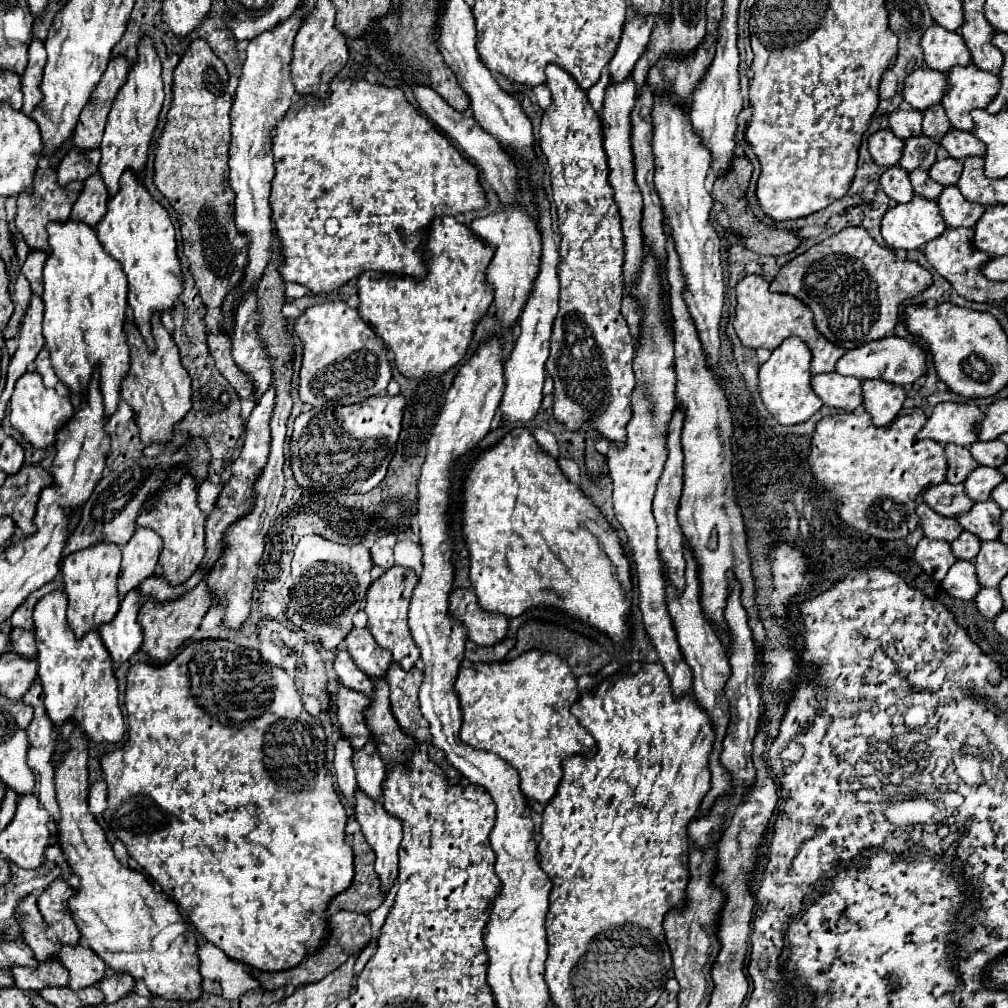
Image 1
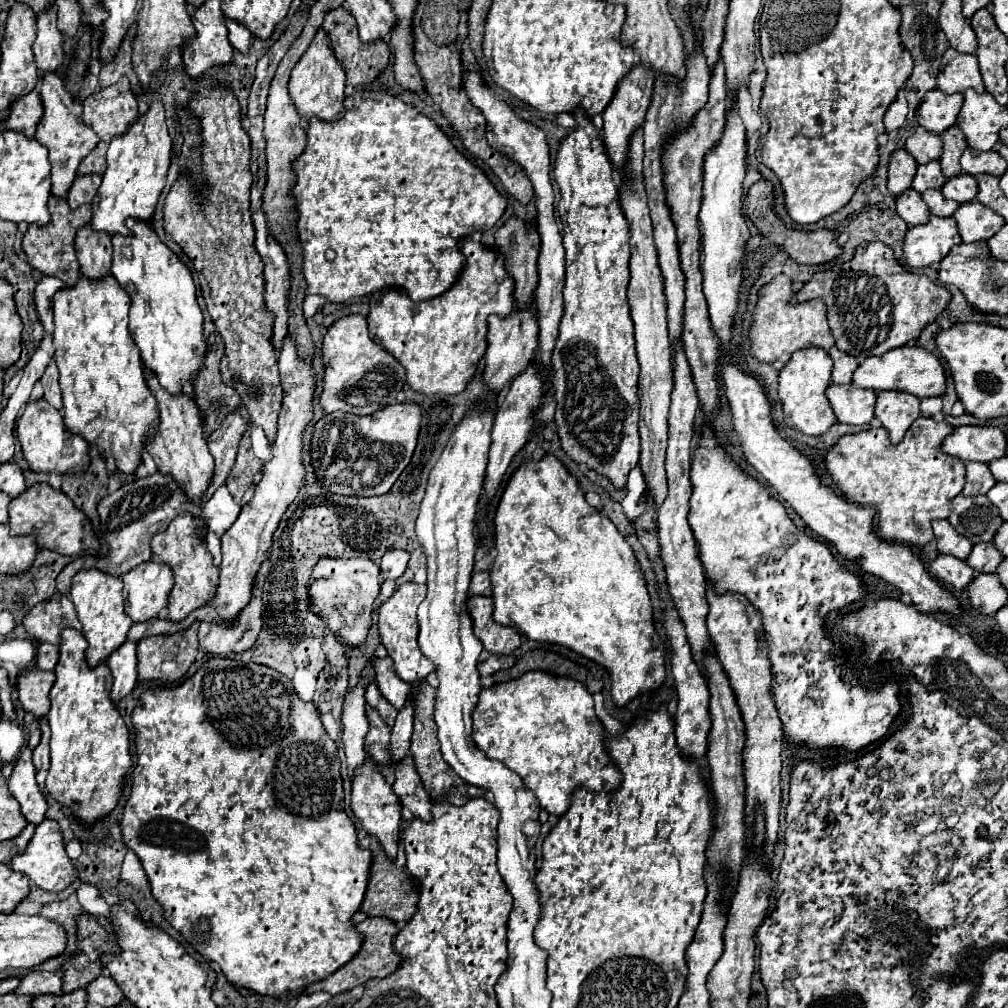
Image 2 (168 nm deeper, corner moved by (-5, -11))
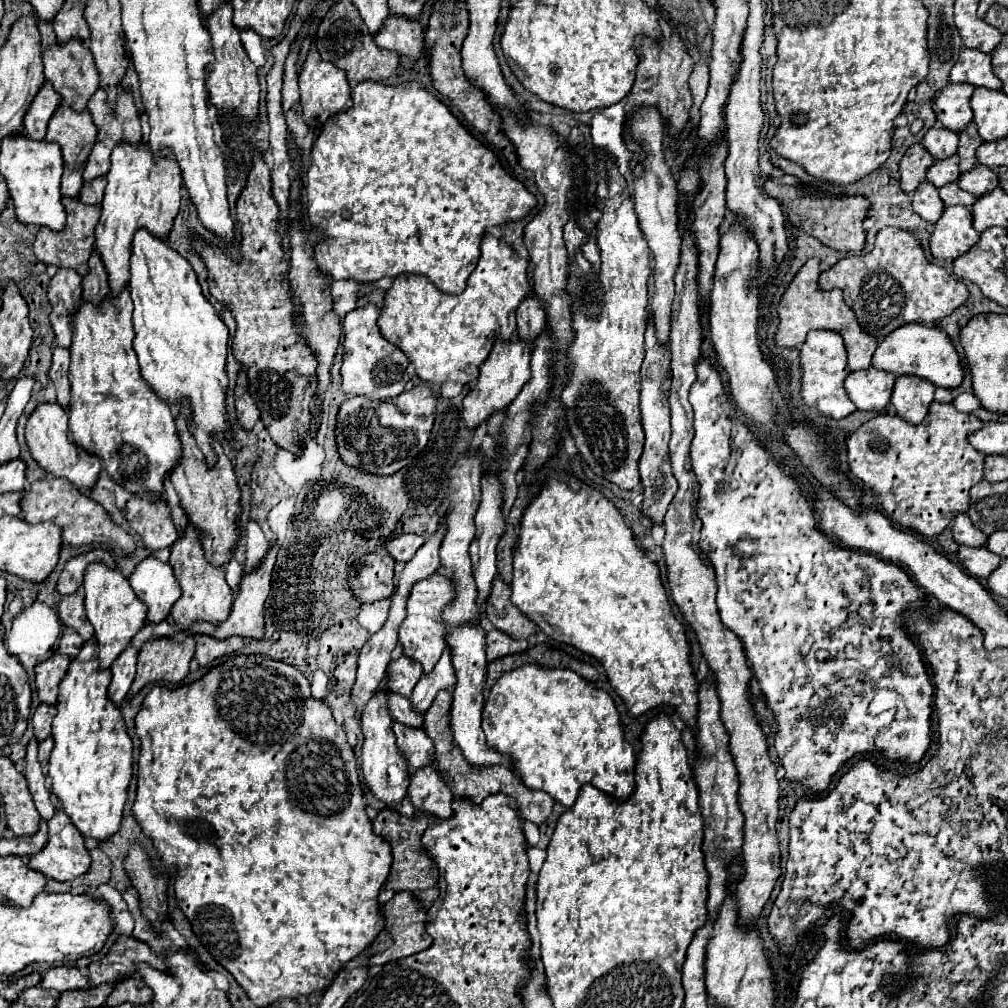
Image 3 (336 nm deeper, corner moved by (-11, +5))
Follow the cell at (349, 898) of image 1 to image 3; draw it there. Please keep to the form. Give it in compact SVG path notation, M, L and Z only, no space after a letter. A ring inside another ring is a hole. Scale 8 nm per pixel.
M383 808L375 820L373 820L373 830L377 834L381 834L393 850L393 864L391 864L391 874L385 882L385 890L393 890L393 892L401 892L401 890L409 890L419 902L425 902L427 906L439 896L437 890L437 882L439 882L439 870L435 866L435 862L427 856L427 852L421 846L421 834L425 832L425 828L435 822L435 818L427 812L415 812L415 816L419 818L407 818L401 812Z

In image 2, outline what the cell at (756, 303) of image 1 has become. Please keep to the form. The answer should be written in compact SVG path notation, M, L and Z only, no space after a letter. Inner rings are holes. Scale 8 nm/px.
M783 274L777 276L771 284L761 288L759 302L753 312L753 328L749 334L753 356L759 362L789 362L795 350L801 350L805 346L817 346L827 350L835 362L833 384L851 384L851 376L859 364L853 356L849 356L847 352L841 352L835 346L835 338L827 324L827 306L823 306L823 300L791 304L789 300L793 298L793 294L795 292L791 288L791 278Z

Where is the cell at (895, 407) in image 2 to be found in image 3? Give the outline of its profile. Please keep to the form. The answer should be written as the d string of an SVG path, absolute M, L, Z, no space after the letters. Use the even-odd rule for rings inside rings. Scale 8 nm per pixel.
M899 376L891 394L891 406L903 420L919 424L933 402L933 394L935 386L929 380L919 376Z

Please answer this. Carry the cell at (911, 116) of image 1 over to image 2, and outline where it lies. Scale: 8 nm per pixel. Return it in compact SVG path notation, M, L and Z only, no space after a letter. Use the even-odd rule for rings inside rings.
M919 128L909 140L907 140L907 152L919 162L927 164L931 160L939 160L943 154L943 140L939 134L927 132Z

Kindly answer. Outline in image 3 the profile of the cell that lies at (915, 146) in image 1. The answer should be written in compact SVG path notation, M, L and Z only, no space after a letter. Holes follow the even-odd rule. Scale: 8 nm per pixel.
M953 154L953 156L945 158L945 160L935 160L935 164L929 166L927 180L929 180L933 186L941 188L941 186L945 186L945 184L949 184L949 182L957 182L959 174L961 174L961 172L959 172L959 156Z

